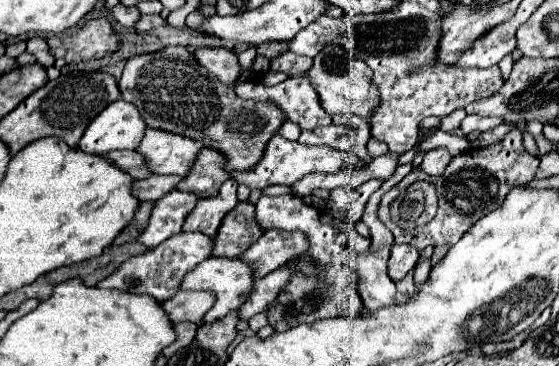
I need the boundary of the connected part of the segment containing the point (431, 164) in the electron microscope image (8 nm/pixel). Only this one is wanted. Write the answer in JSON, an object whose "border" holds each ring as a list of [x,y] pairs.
{"border":[[[444,148],[444,157],[438,156],[438,158],[435,158],[435,149],[430,150],[424,156],[422,161],[422,169],[424,169],[426,173],[430,173],[432,176],[443,175],[445,168],[451,159],[452,157],[450,157],[450,154],[448,154],[448,150],[446,148]]]}

